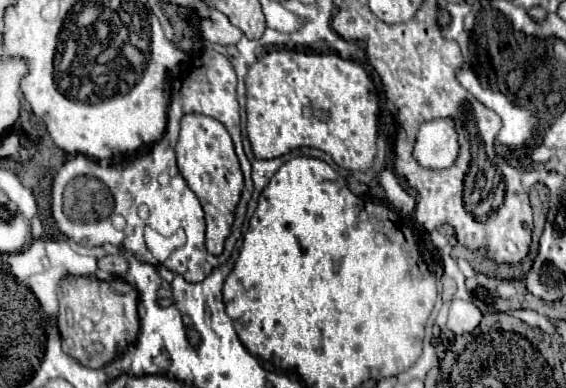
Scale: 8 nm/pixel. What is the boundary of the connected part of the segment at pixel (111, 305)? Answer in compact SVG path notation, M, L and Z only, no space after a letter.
M65 277L59 293L59 331L63 351L81 365L97 369L111 363L139 335L137 289L121 279L91 281L87 277Z

